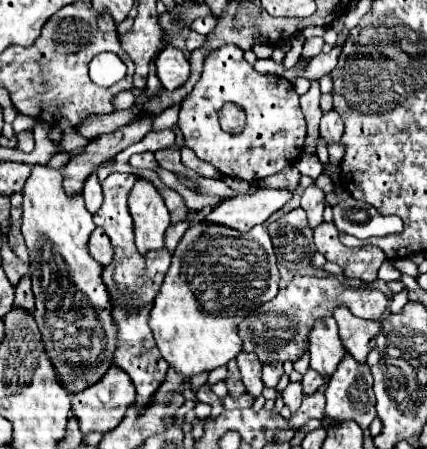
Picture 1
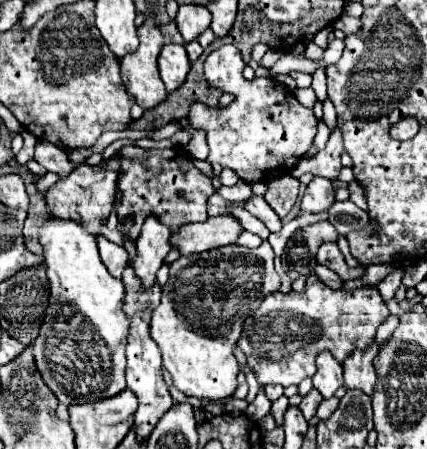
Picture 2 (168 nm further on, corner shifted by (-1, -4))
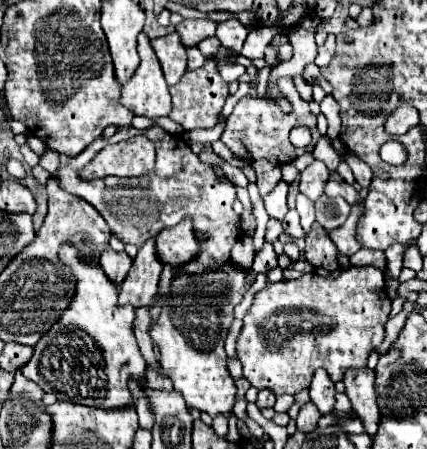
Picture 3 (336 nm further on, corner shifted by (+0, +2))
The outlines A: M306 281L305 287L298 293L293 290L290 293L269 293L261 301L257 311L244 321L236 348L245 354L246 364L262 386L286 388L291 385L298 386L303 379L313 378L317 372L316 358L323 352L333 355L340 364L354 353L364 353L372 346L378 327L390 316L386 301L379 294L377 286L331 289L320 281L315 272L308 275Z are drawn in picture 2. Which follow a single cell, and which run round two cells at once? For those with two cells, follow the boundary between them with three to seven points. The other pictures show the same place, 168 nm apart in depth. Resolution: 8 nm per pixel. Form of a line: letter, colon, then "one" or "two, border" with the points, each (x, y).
A: one

